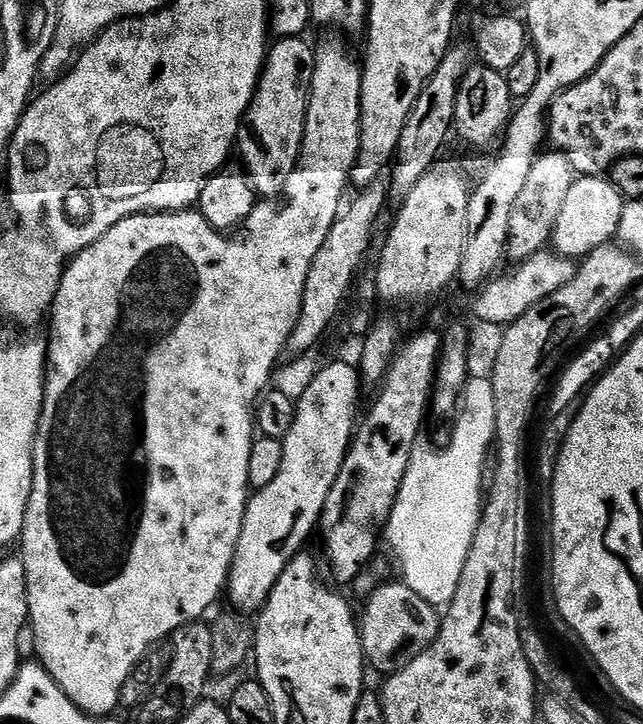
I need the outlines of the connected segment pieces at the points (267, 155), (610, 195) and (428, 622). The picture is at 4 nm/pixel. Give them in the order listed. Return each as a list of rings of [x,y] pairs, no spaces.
[[[280,38],[267,49],[256,93],[252,95],[244,123],[240,126],[238,156],[240,152],[244,159],[243,169],[260,198],[283,197],[290,174],[294,174],[300,163],[310,86],[316,69],[316,48],[306,41],[304,38]]]
[[[580,176],[574,186],[570,186],[570,194],[562,206],[558,226],[550,241],[551,247],[561,256],[583,258],[598,250],[598,246],[611,244],[617,239],[624,208],[608,208],[608,204],[625,204],[626,198],[618,189],[608,192],[611,182],[604,176]]]
[[[403,582],[373,587],[370,595],[364,616],[362,612],[359,621],[364,659],[383,674],[391,674],[431,646],[440,629],[442,616],[437,605],[426,602],[426,598],[418,598],[418,594]]]

